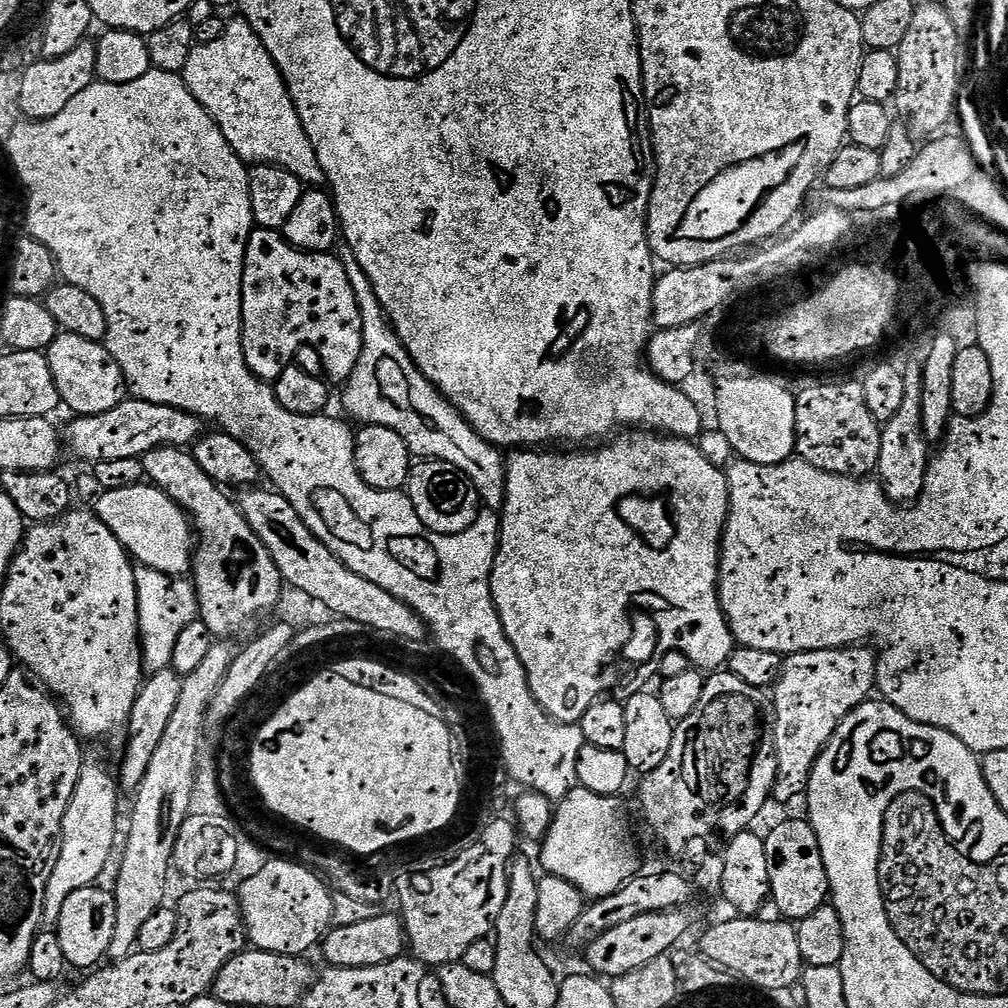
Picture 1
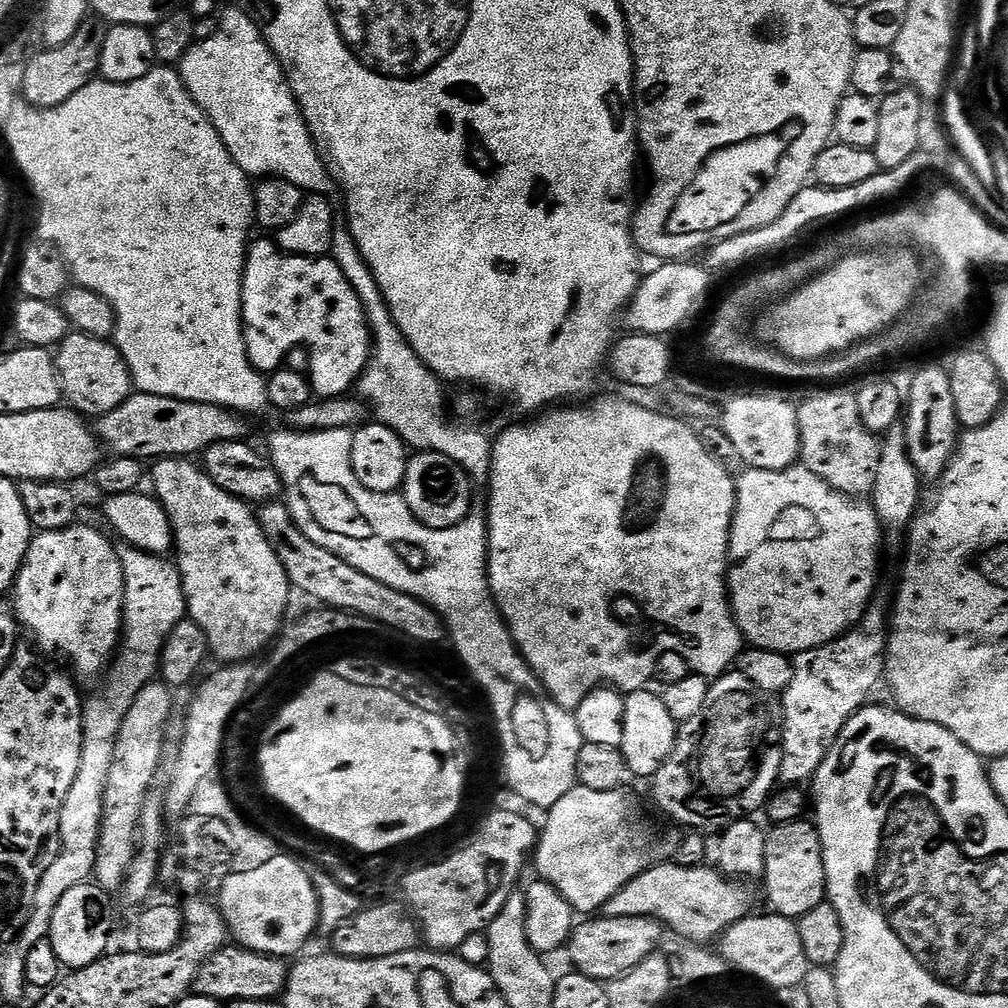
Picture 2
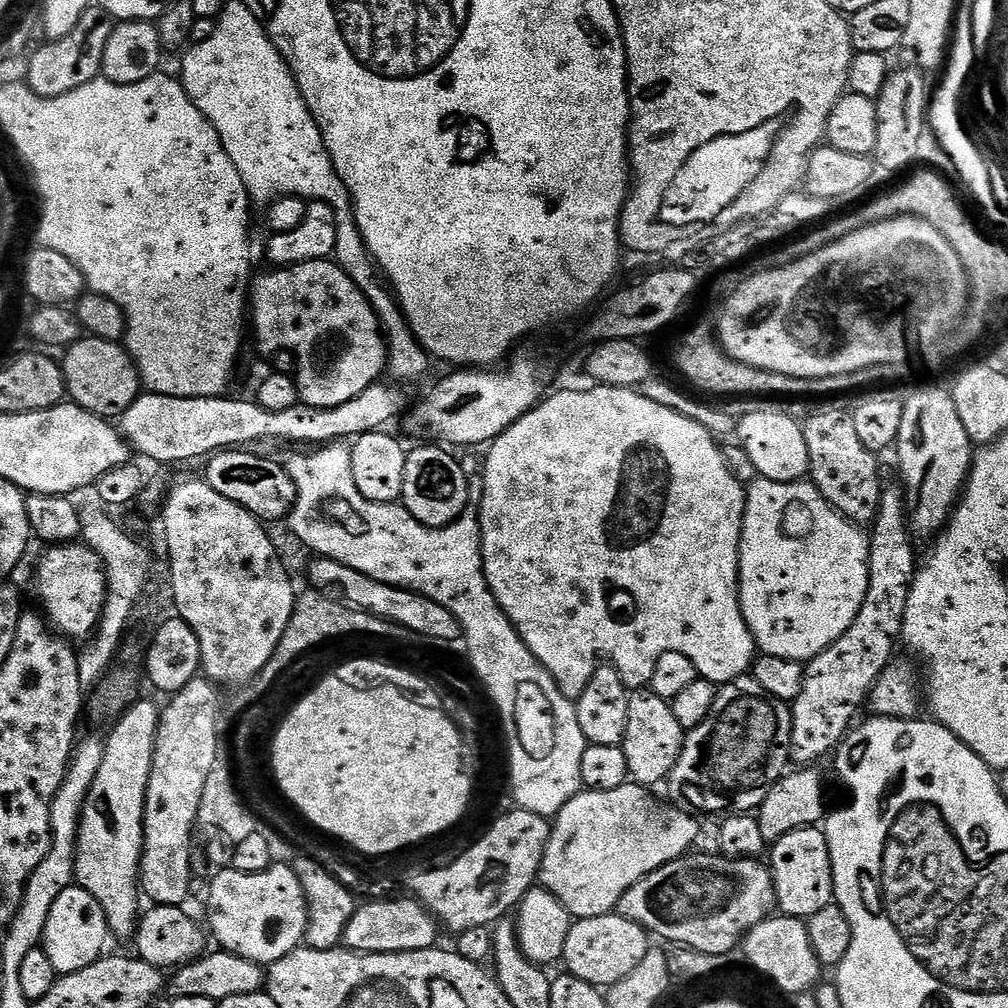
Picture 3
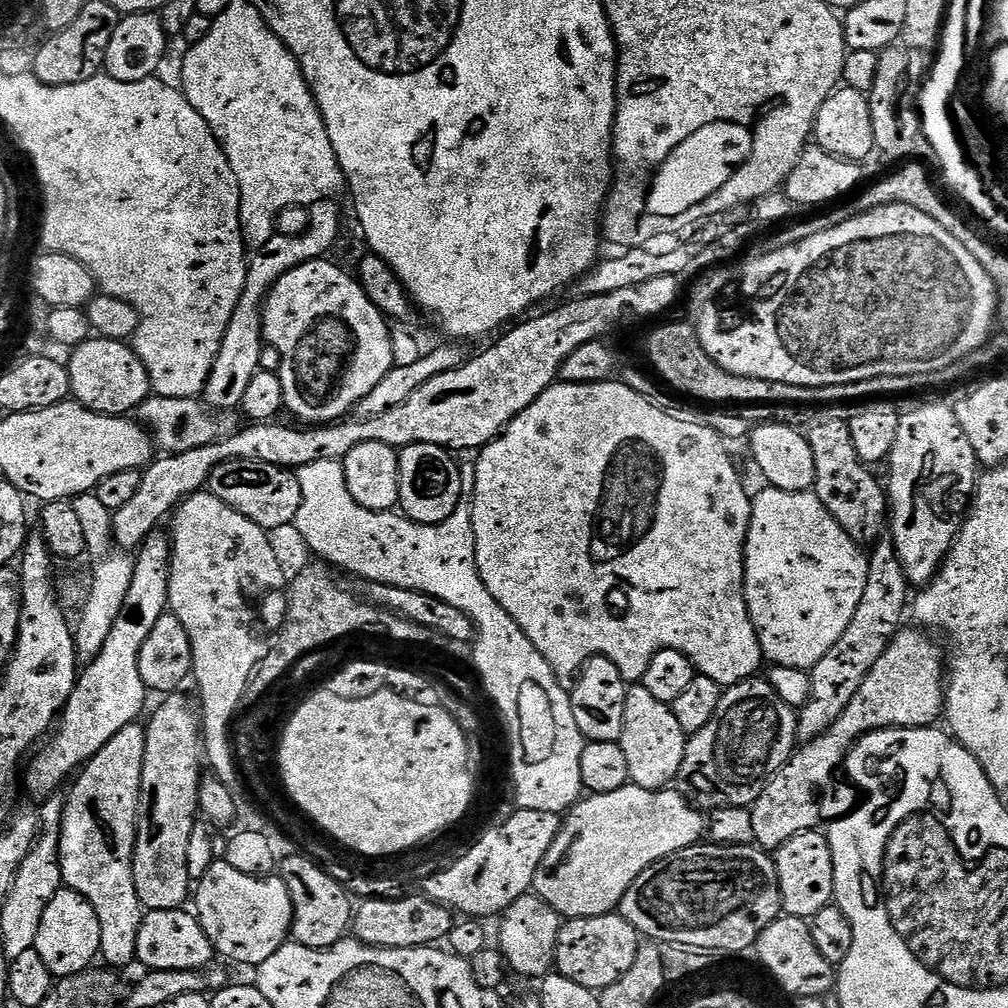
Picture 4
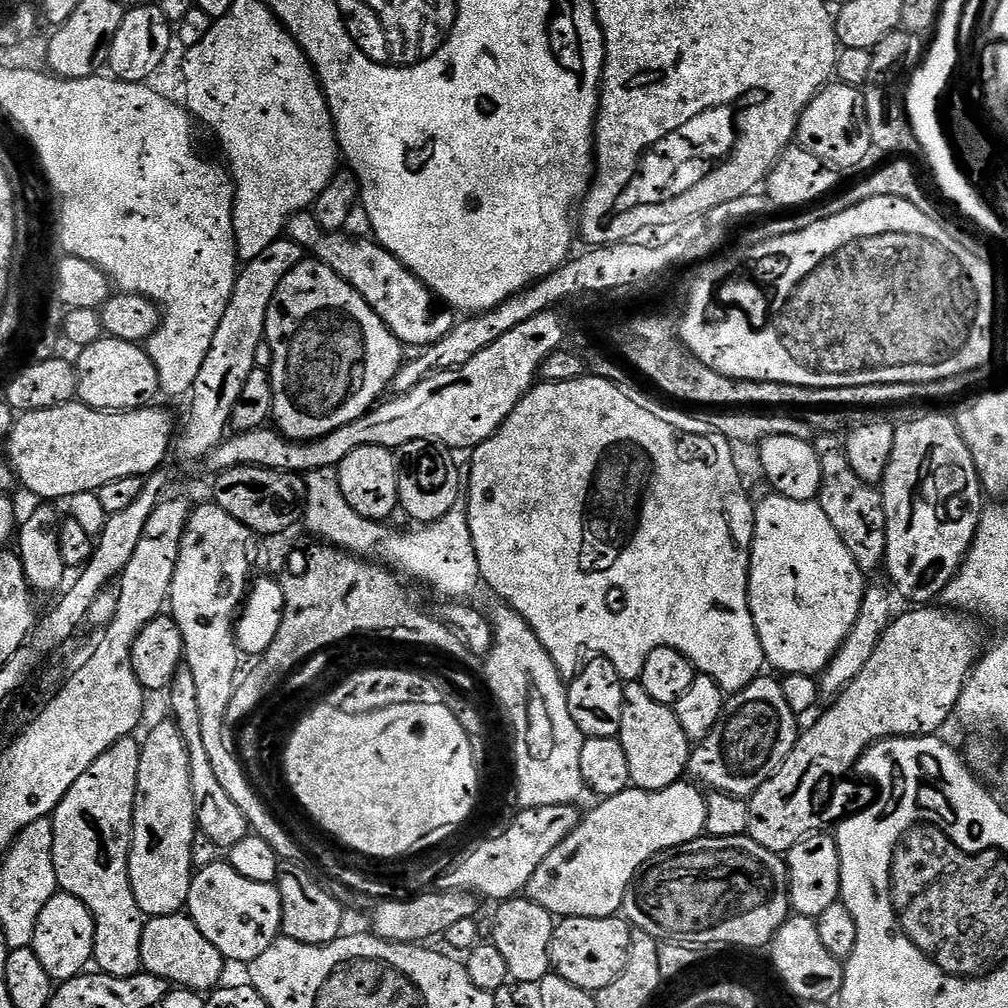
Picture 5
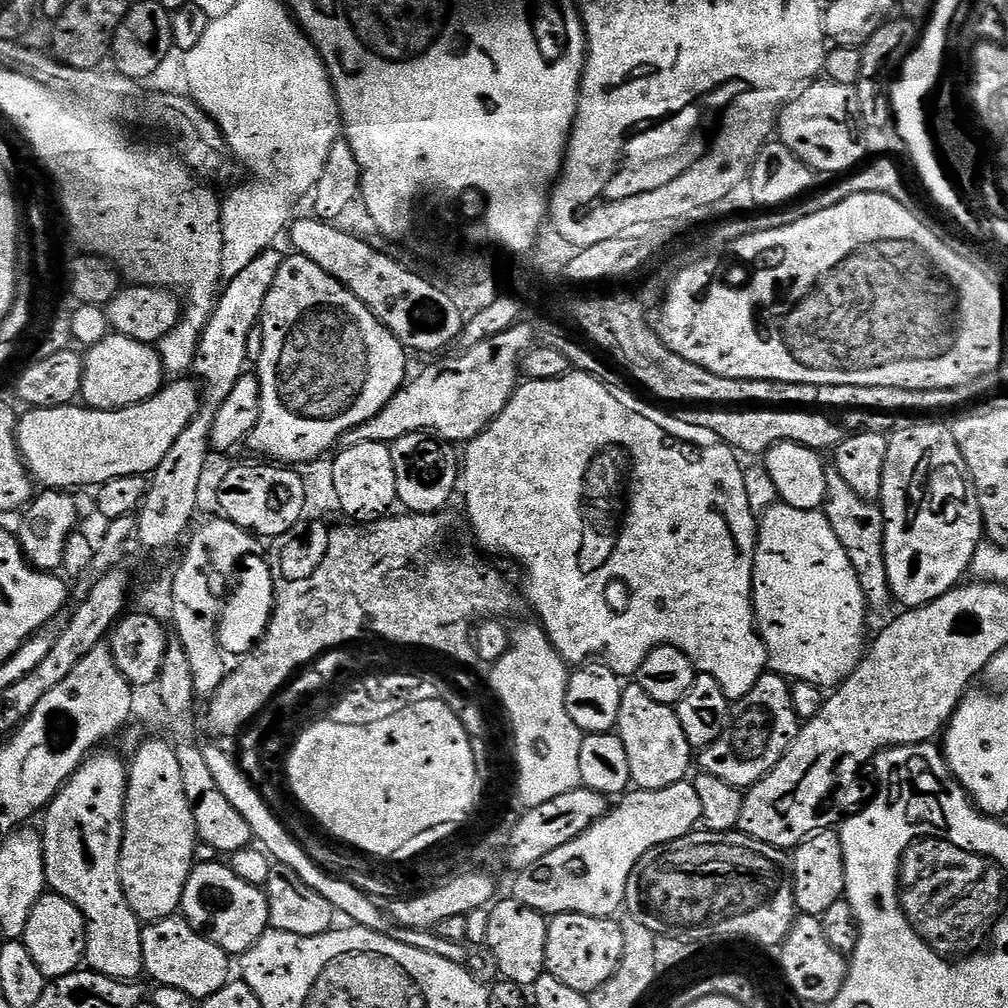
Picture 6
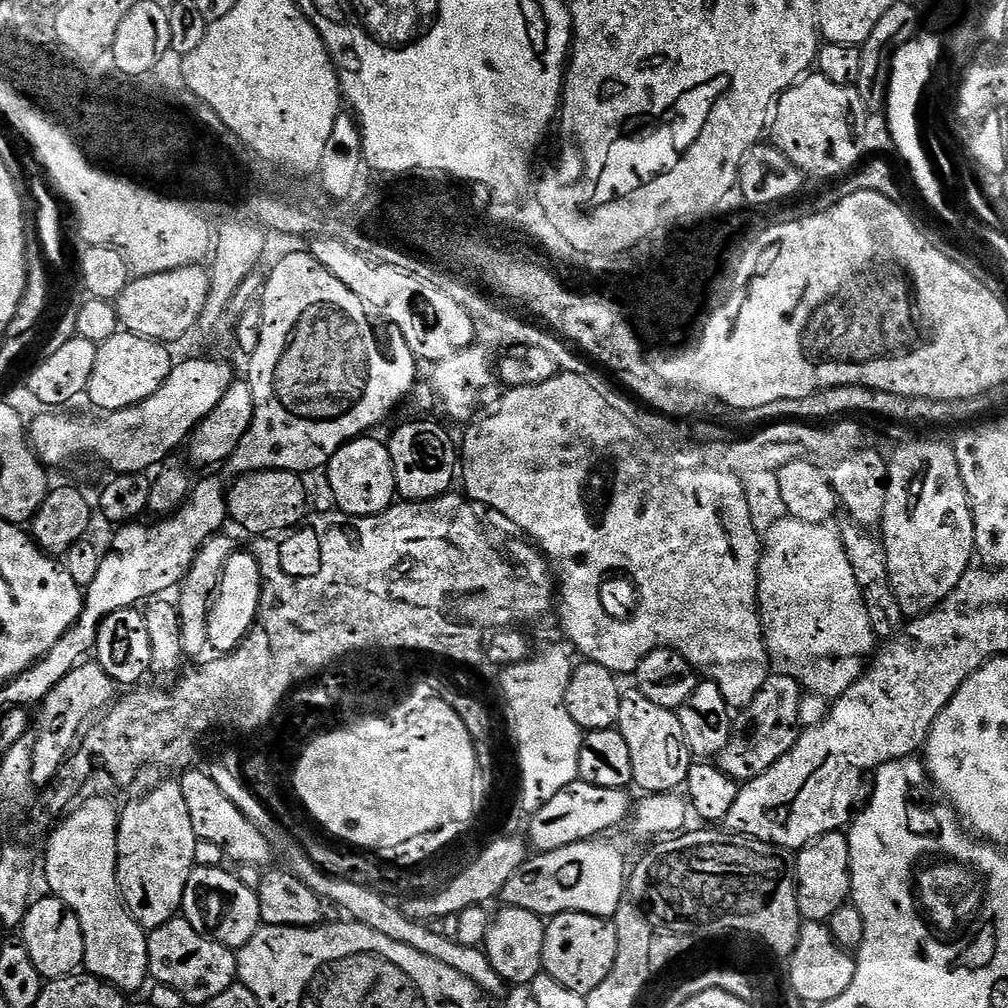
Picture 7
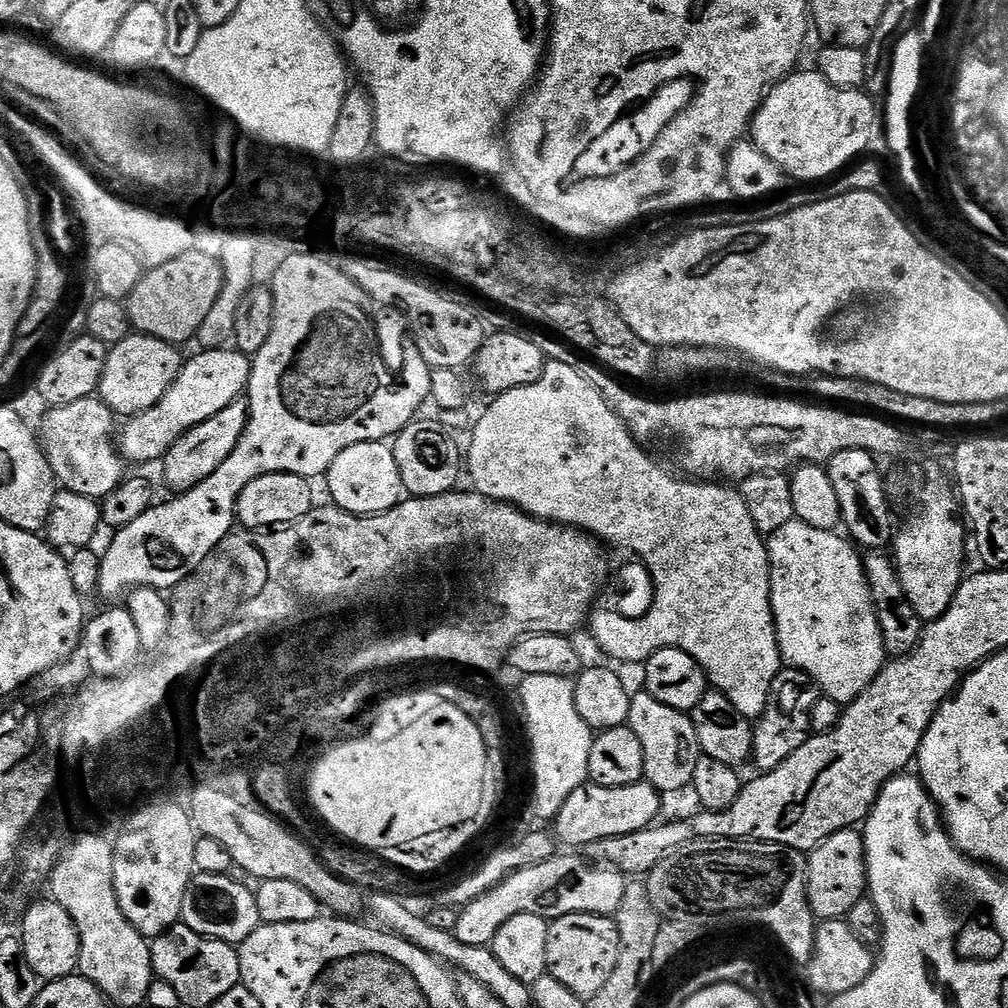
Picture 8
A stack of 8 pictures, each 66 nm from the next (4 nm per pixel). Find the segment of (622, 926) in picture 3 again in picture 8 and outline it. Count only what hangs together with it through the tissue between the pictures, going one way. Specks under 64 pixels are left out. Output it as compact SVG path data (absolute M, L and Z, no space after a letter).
M575 912L551 921L546 934L547 975L558 978L562 986L574 990L578 998L591 1001L610 982L614 966L618 966L620 935L612 916L599 916L593 912Z

